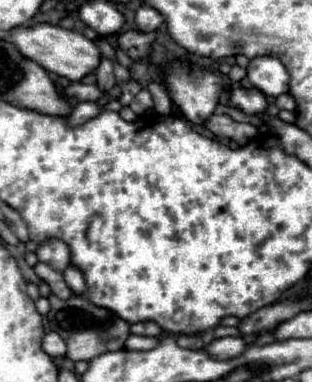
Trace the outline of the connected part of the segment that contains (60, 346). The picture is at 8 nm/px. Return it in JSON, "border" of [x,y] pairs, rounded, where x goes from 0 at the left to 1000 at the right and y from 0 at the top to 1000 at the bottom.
{"border":[[[154,869],[135,885],[135,916],[167,937],[199,937],[212,927],[212,895],[179,869]]]}

